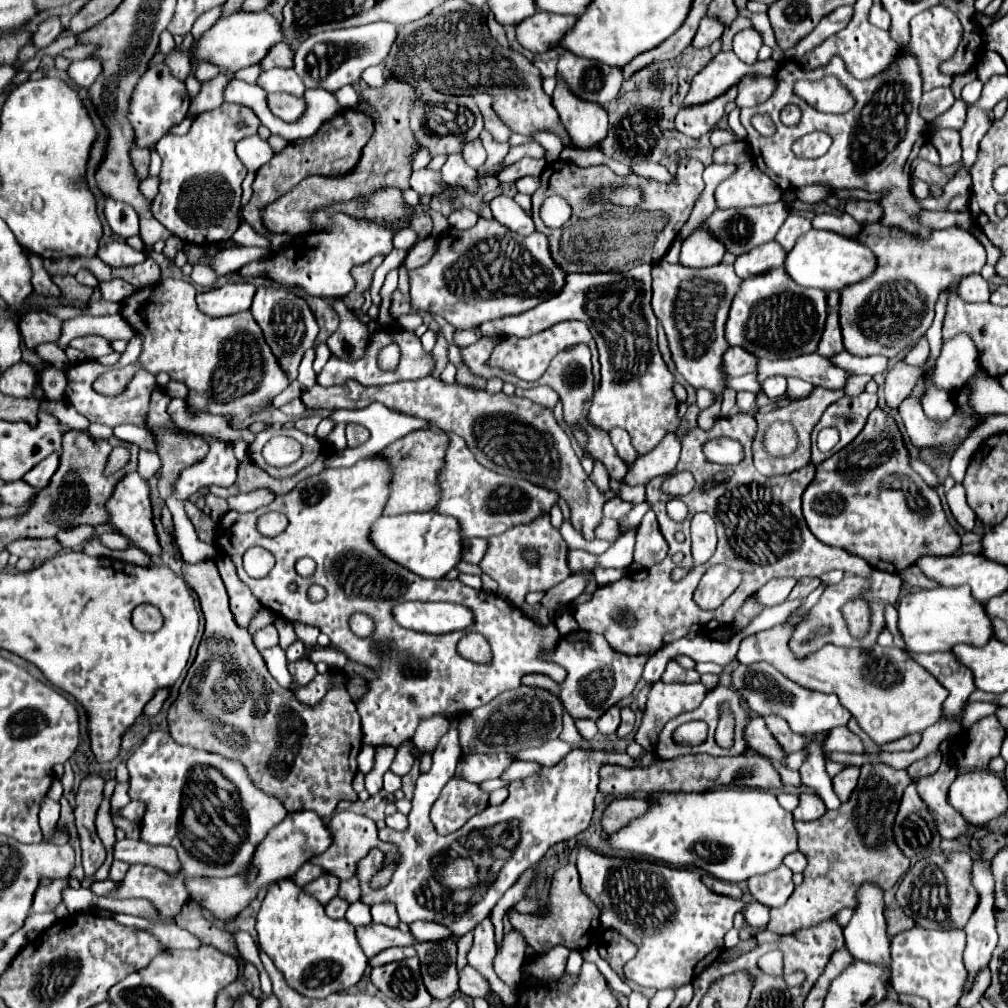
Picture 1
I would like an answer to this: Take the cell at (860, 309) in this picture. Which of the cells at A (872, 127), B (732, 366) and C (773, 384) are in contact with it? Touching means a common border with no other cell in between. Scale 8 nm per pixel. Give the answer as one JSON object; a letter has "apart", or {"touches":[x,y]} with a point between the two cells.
{"A":{"touches":[904,231]},"B":"apart","C":"apart"}

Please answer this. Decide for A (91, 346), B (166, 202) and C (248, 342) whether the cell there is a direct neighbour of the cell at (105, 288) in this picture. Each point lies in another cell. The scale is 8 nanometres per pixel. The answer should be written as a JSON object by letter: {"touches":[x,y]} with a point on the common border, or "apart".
{"A":"apart","B":"apart","C":{"touches":[128,295]}}

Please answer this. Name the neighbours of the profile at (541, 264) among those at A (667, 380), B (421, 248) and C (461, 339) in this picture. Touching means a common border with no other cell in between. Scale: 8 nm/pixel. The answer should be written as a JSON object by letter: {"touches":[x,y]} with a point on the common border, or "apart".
{"A":{"touches":[528,309]},"B":{"touches":[429,258]},"C":{"touches":[467,328]}}

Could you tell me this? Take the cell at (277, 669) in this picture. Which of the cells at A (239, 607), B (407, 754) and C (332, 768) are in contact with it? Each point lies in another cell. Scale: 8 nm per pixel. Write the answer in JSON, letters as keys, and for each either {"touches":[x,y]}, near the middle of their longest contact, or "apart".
{"A":"apart","B":"apart","C":{"touches":[272,675]}}

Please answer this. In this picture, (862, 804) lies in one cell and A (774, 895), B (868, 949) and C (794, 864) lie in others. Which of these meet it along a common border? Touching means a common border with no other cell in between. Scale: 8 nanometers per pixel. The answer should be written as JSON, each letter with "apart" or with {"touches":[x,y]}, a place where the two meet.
{"A":{"touches":[786,901]},"B":{"touches":[860,887]},"C":{"touches":[805,857]}}

